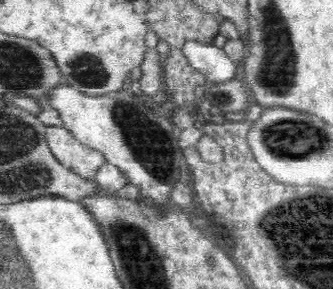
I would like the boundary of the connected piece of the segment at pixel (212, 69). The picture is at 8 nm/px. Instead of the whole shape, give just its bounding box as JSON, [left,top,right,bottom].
[183,41,239,82]

